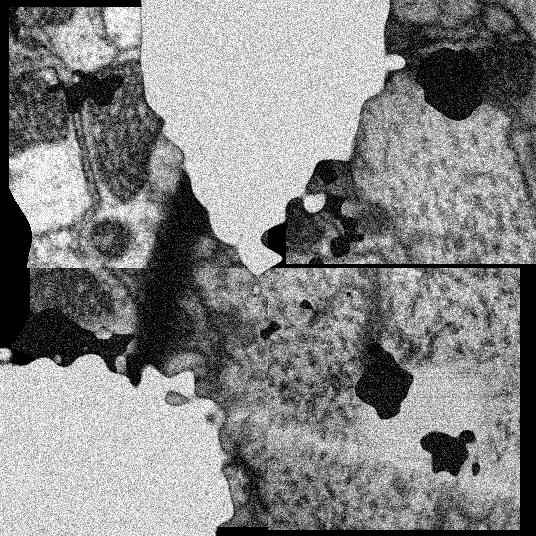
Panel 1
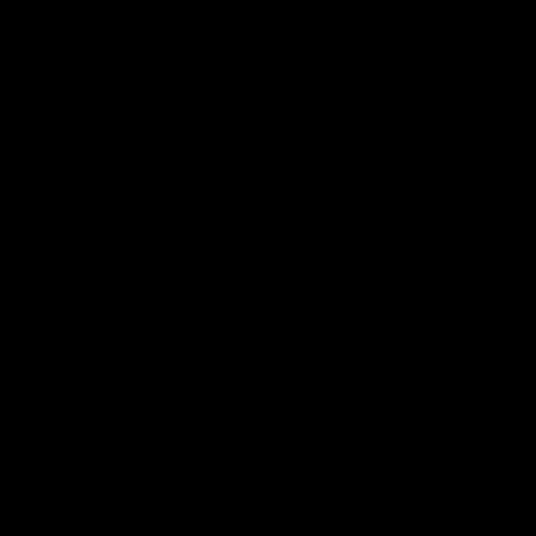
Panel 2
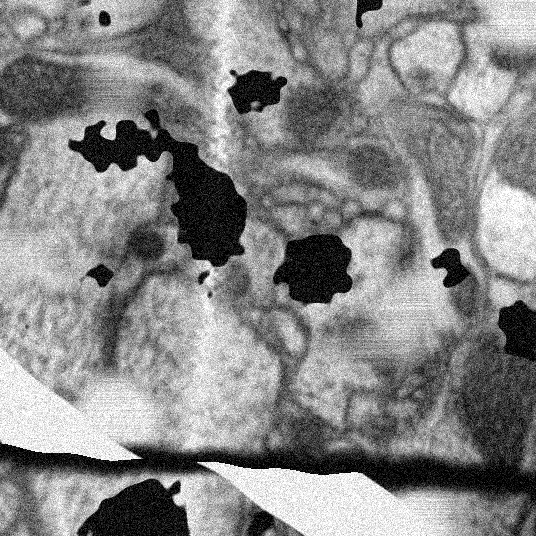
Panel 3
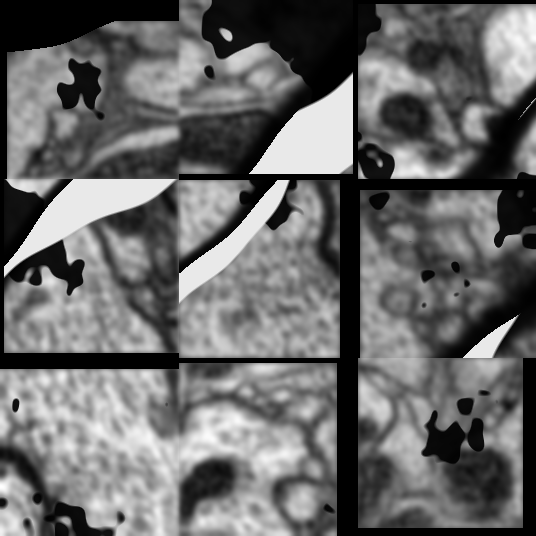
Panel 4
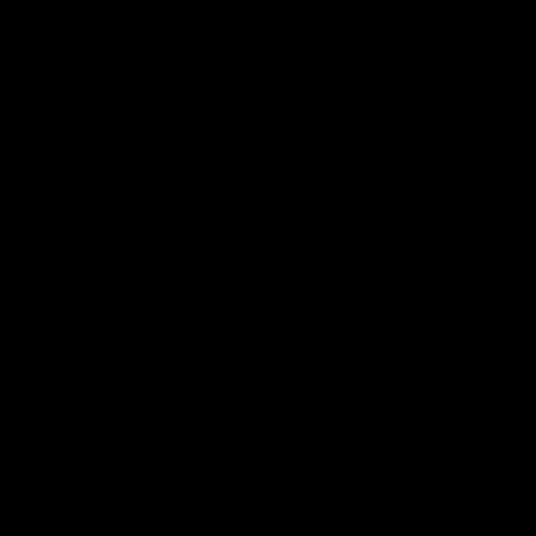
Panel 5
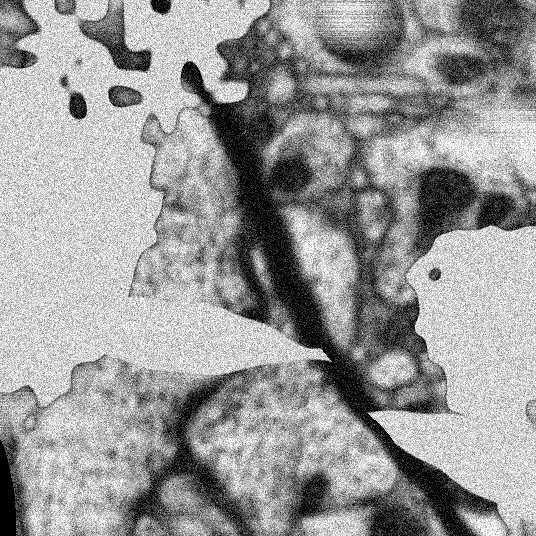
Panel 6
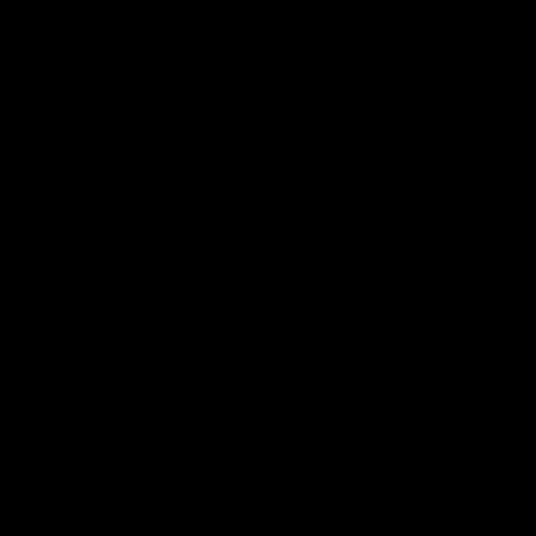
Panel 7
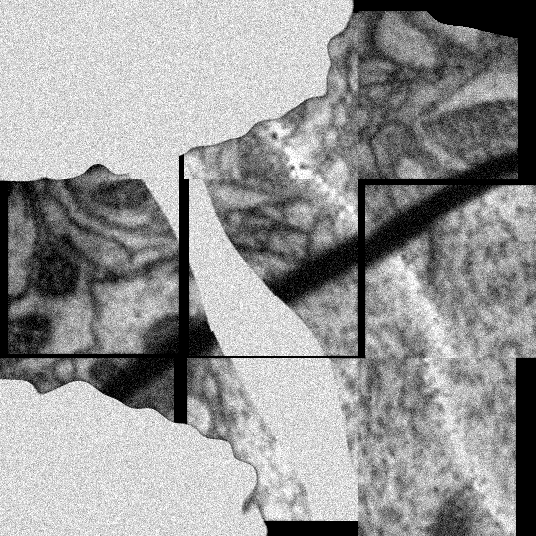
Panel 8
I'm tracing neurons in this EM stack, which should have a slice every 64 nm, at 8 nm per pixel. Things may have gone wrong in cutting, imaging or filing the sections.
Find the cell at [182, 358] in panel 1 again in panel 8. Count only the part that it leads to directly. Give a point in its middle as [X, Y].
[192, 418]

